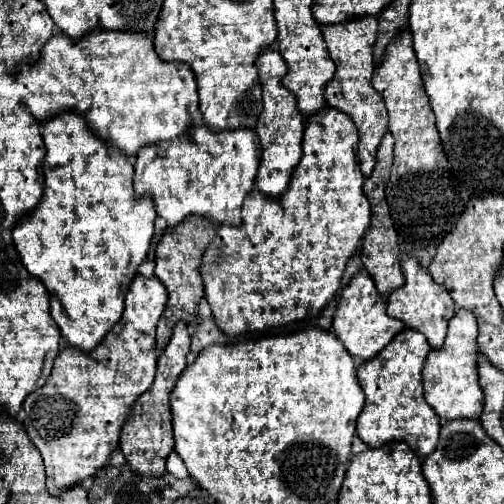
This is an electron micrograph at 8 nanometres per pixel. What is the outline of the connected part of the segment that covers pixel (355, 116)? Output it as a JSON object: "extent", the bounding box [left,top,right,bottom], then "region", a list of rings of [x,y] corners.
{"extent":[322,16,388,176],"region":[[[362,16],[354,18],[344,24],[330,24],[322,26],[324,40],[328,44],[330,58],[336,64],[334,78],[324,88],[326,104],[342,110],[352,118],[352,122],[358,128],[360,144],[358,144],[358,160],[364,176],[370,176],[374,164],[376,164],[376,150],[382,142],[382,136],[388,132],[388,114],[386,106],[382,102],[382,96],[372,86],[372,74],[374,74],[374,58],[372,58],[372,46],[376,40],[378,22],[374,16]]]}

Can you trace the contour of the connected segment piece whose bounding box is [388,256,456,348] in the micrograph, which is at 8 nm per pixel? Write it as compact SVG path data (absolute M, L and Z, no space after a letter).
M402 256L400 264L402 264L402 270L404 270L406 282L404 282L404 286L400 286L400 288L396 288L388 294L388 316L400 318L408 328L422 332L432 348L440 348L444 344L448 320L456 312L454 300L450 298L450 294L442 286L438 286L430 278L426 268L420 266L420 262L414 256Z

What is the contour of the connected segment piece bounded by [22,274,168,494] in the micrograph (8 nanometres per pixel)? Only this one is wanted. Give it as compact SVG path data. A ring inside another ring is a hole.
M136 274L124 300L124 314L120 322L106 334L106 338L90 352L78 350L74 346L66 346L64 350L60 350L46 384L26 396L22 404L24 410L22 422L26 426L30 440L42 454L46 466L46 486L50 494L62 494L64 490L80 484L84 478L94 476L100 468L106 466L112 450L118 448L120 430L128 418L126 414L130 414L130 406L154 382L156 358L158 358L154 336L166 300L168 300L166 288L156 276L144 278L142 274Z

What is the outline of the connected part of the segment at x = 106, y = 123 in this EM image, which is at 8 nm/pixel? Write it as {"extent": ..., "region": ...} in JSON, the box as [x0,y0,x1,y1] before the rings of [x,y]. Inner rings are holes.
{"extent":[16,30,202,154],"region":[[[54,30],[52,38],[40,52],[40,58],[34,64],[26,64],[22,72],[18,72],[16,84],[20,86],[24,106],[40,122],[52,118],[54,114],[74,110],[76,114],[82,114],[86,118],[88,126],[104,142],[124,150],[126,154],[136,154],[146,144],[180,136],[190,126],[202,122],[192,68],[182,62],[162,62],[154,50],[152,38],[146,38],[146,34],[94,30],[94,34],[86,34],[86,38],[72,40],[66,38],[66,34],[62,34],[60,30]]]}

